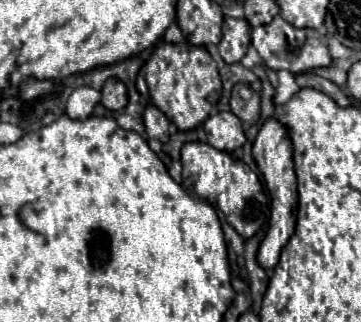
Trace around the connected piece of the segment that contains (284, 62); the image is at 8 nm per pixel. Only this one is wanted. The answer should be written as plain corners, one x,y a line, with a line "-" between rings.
281,16
273,18
271,24
253,28
251,32
251,44
259,52
259,56
265,60
267,68
271,70
289,70
293,74
301,74
311,68
329,66
331,54
327,50
327,38
311,28
295,28
289,22
285,22

